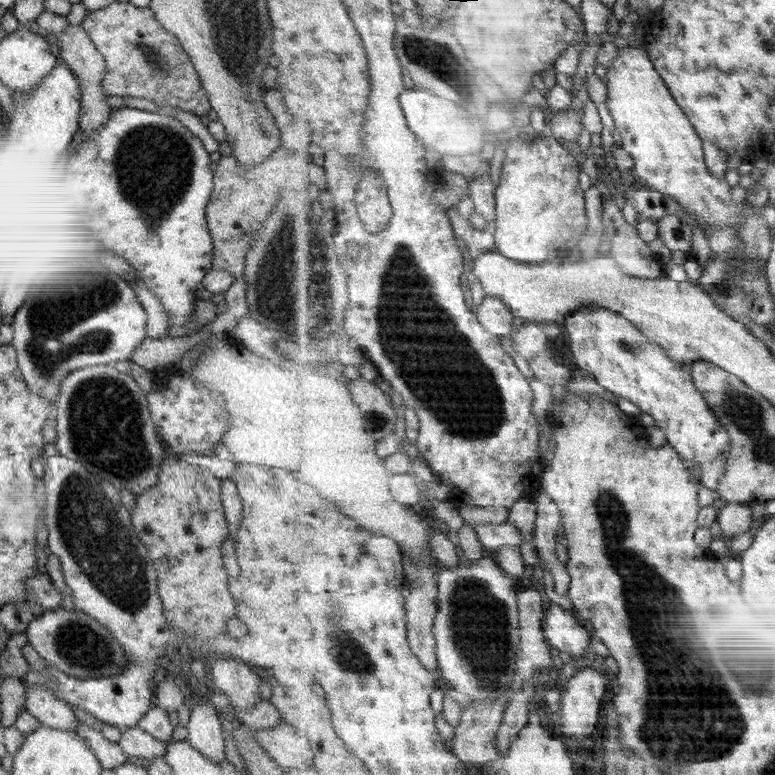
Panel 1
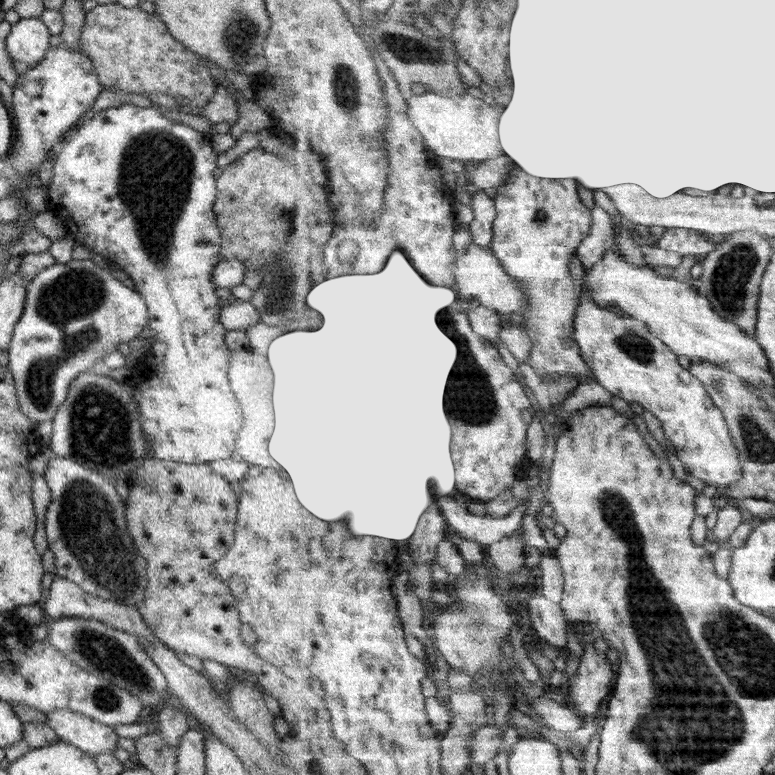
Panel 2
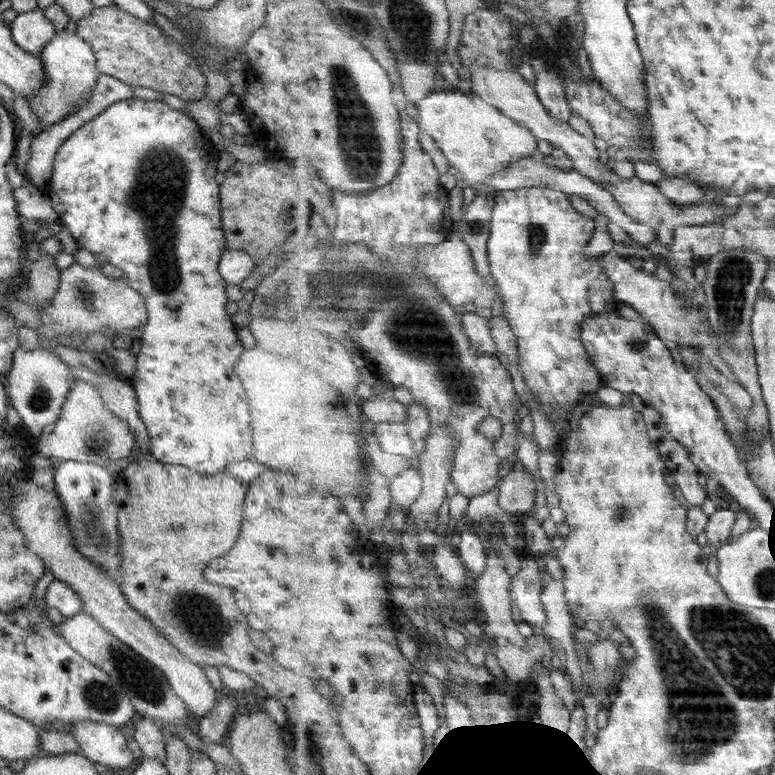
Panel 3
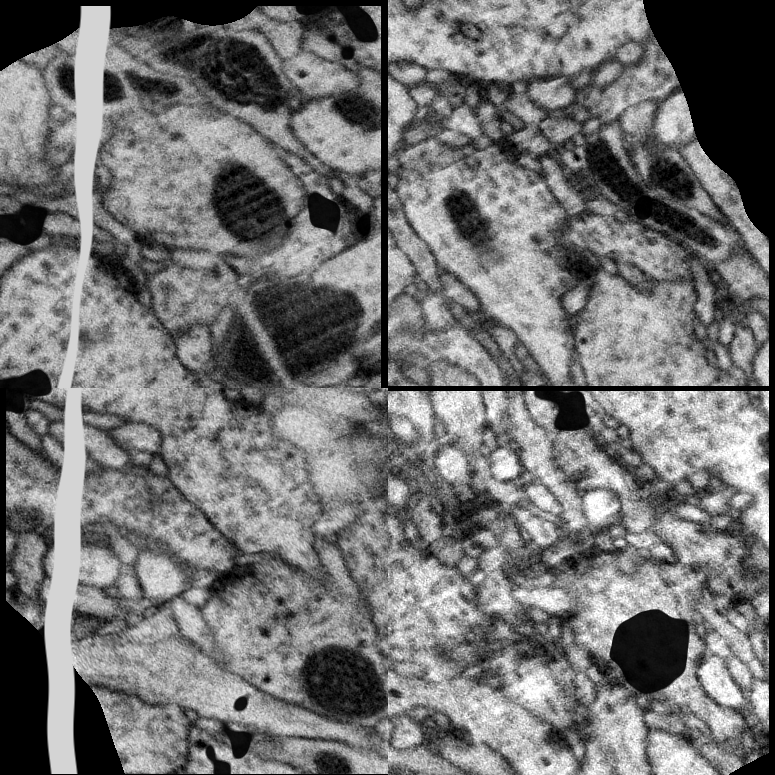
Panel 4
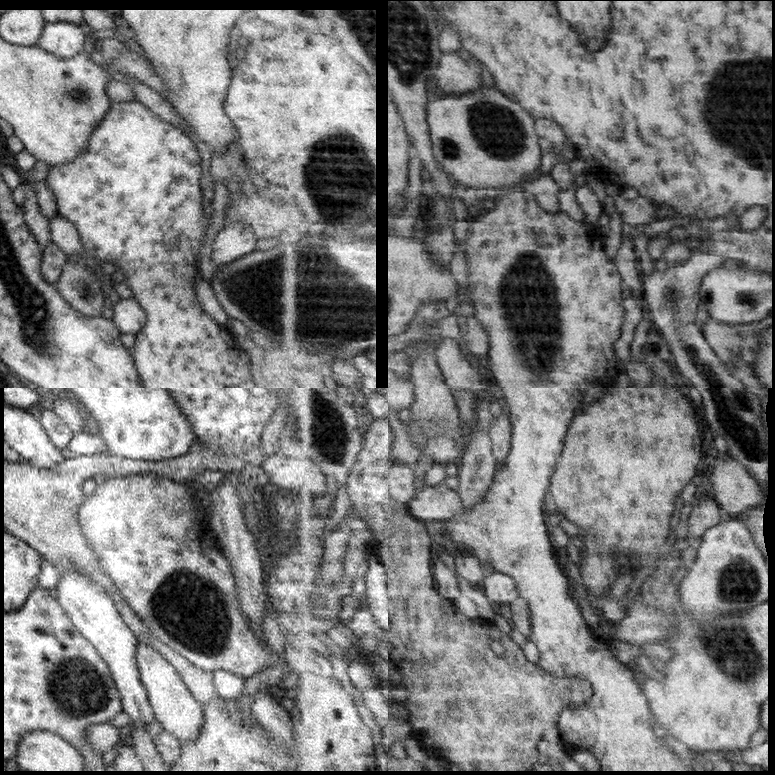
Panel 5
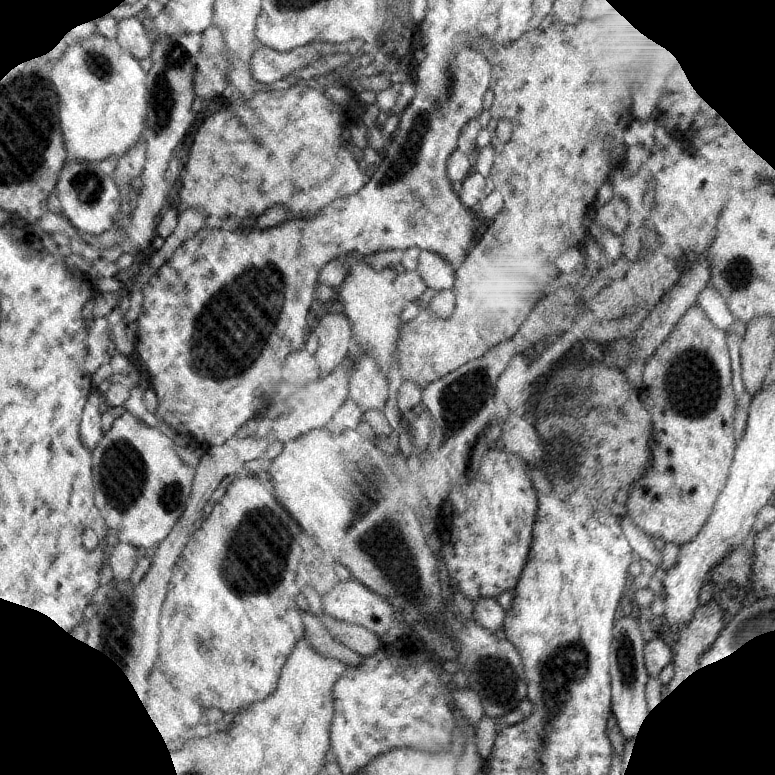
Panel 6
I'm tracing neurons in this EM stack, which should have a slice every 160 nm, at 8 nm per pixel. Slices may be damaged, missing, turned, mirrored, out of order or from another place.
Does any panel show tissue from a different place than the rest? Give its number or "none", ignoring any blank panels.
none

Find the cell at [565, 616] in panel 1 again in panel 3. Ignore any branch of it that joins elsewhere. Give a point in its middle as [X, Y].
[527, 593]

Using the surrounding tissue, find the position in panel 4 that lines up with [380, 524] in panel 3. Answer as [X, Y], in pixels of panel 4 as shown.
[447, 514]

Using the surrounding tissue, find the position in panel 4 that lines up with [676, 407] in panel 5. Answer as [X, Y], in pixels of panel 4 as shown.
[664, 263]

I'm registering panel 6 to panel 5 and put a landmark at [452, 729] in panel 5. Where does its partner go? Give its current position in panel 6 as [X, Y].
[594, 101]

